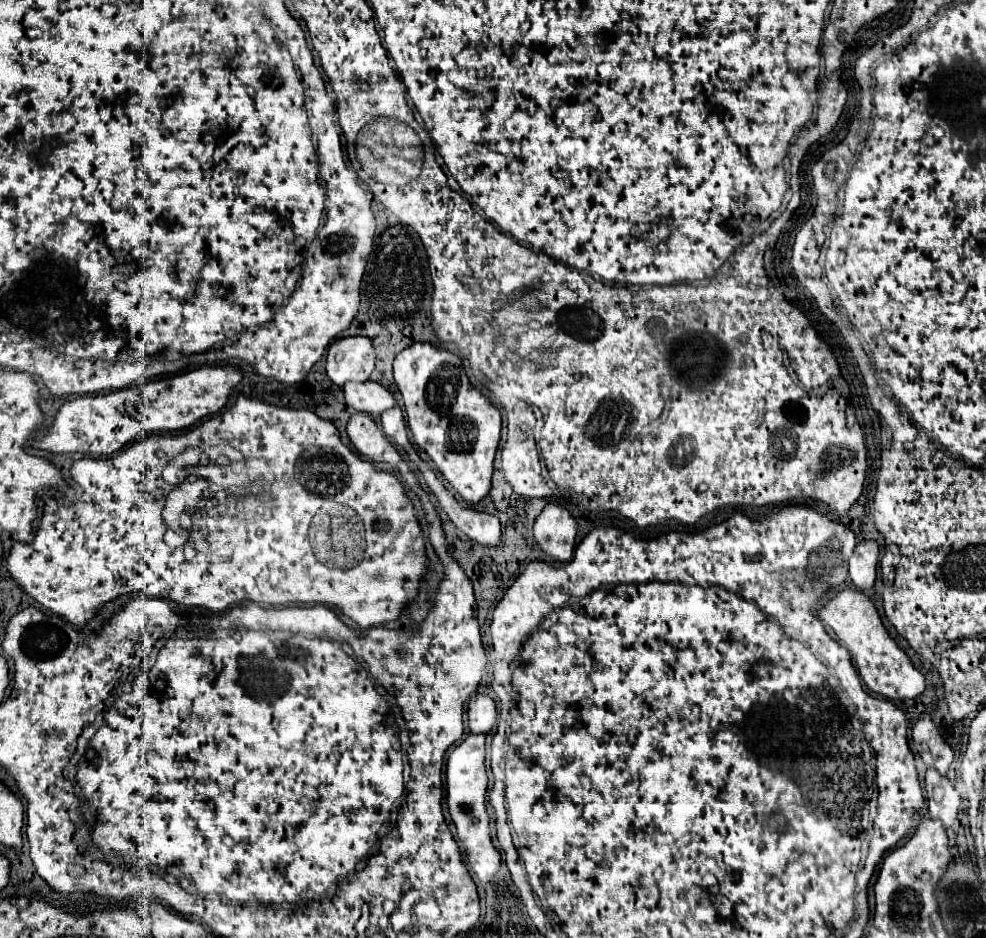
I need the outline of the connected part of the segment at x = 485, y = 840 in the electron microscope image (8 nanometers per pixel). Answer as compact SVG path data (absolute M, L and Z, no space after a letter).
M468 735L448 757L446 763L446 791L448 791L448 811L458 831L458 841L466 853L466 867L482 885L488 885L500 869L500 853L490 841L488 815L486 815L486 787L488 775L484 767L484 735Z

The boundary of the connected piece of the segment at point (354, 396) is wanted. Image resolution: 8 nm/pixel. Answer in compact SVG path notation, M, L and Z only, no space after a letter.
M374 381L346 383L344 397L346 397L346 405L354 407L360 413L368 413L372 417L378 417L394 407L392 393Z

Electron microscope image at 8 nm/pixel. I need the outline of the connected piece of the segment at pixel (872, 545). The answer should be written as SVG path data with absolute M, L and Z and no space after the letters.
M876 541L858 543L854 555L848 561L850 579L858 591L872 589L876 579L876 563L878 563L878 543Z

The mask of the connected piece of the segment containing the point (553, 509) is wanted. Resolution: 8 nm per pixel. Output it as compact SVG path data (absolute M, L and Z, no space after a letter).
M548 503L534 523L534 539L556 563L570 561L576 541L576 521L560 505Z

